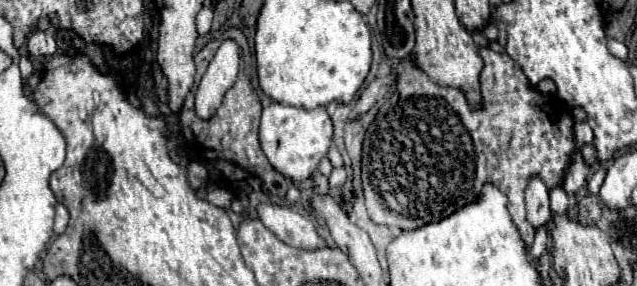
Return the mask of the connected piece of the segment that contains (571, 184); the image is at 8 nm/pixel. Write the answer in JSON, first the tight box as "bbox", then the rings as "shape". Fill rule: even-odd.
{"bbox":[563,151,589,193],"shape":[[[577,151],[577,153],[573,155],[573,163],[571,163],[571,165],[569,165],[569,169],[565,171],[563,189],[565,189],[567,193],[577,193],[577,191],[585,185],[587,173],[589,173],[589,167],[583,163],[581,153]]]}

